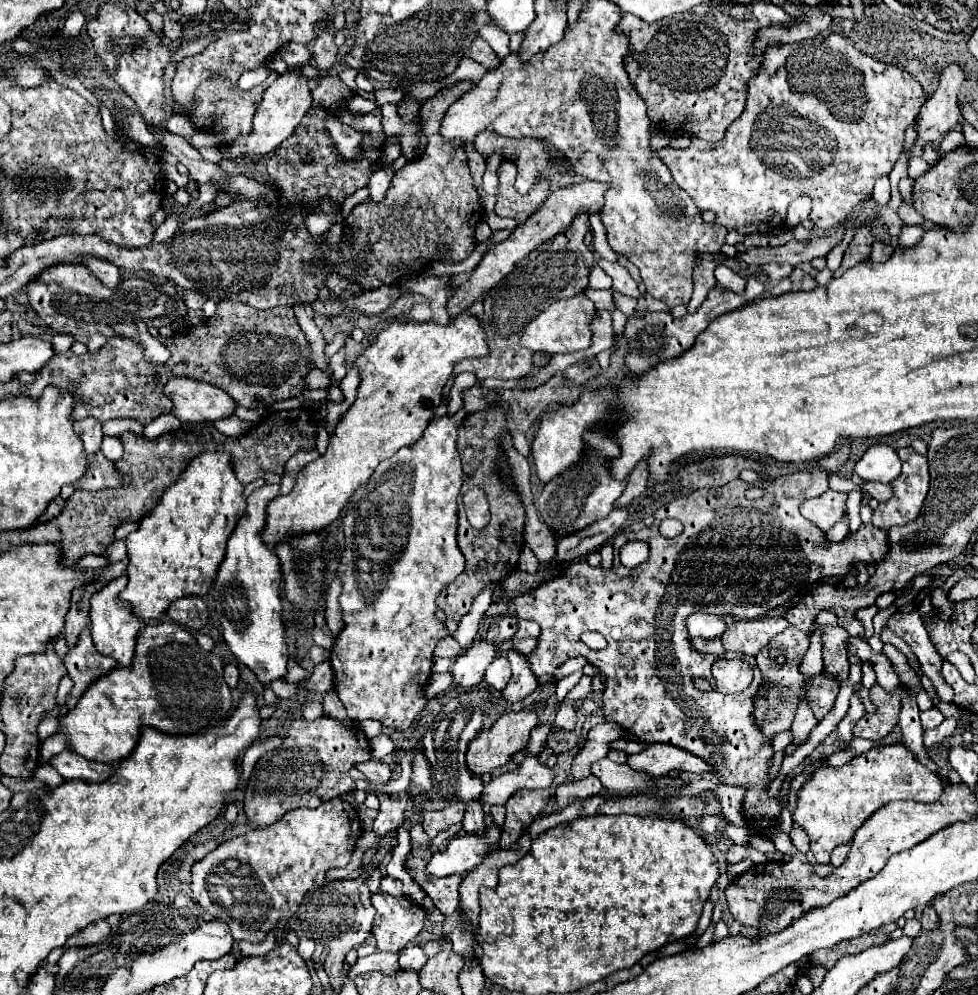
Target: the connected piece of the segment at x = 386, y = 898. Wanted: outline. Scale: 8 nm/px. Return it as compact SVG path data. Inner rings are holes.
M386 893L372 895L372 905L376 907L376 919L372 935L376 939L378 951L400 953L408 943L416 939L424 925L424 909L406 901L400 901Z

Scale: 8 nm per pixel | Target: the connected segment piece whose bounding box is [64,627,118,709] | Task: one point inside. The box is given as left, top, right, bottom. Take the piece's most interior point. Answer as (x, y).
(85, 665)

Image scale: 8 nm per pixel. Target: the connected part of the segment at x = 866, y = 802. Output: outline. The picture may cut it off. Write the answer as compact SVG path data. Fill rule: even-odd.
M902 743L874 747L854 757L844 767L822 767L798 791L794 823L810 837L810 849L818 863L828 863L832 849L850 843L856 829L880 807L896 799L914 799L934 803L944 791L942 777L924 767Z

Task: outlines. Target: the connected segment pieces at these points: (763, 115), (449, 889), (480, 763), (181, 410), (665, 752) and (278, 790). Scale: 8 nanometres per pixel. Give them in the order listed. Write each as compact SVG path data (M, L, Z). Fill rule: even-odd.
M830 33L830 35L818 35L810 41L800 41L800 43L788 43L788 45L780 45L780 47L772 47L764 53L764 65L760 67L758 75L748 83L748 101L746 101L746 109L740 115L740 119L736 119L728 129L722 141L718 143L702 143L692 139L692 145L688 149L672 149L672 147L664 147L660 151L656 151L656 157L670 169L672 179L694 199L694 203L702 209L708 211L712 209L718 219L716 223L724 225L726 229L736 229L742 235L750 235L750 233L758 233L764 231L764 227L770 231L772 227L782 227L784 219L786 219L786 211L792 199L796 199L796 195L810 195L812 199L812 221L816 223L818 229L822 231L830 231L836 225L840 225L844 221L844 217L850 213L850 209L856 203L868 201L872 197L872 189L874 189L874 181L882 175L888 175L896 163L896 159L900 157L900 149L904 147L904 131L908 125L914 123L922 101L926 101L924 89L922 85L904 69L896 67L896 65L886 65L880 63L864 53L860 53L854 47L854 41L848 37L842 37L838 33Z
M409 853L406 857L406 868L424 891L426 895L434 901L434 905L440 909L442 915L452 915L458 909L458 887L460 887L460 875L450 875L450 877L432 877L428 875L426 869L426 861L415 857Z
M520 711L520 713L504 713L502 717L498 717L498 721L494 721L494 725L488 731L480 731L476 735L476 739L472 739L472 743L468 745L466 751L466 763L468 769L474 775L482 775L482 773L490 773L502 765L506 765L514 753L522 751L530 739L530 731L532 727L538 723L538 715L534 711Z
M188 377L170 379L164 393L174 403L172 415L176 415L182 423L212 423L230 417L236 409L236 401L226 391Z
M646 745L644 751L636 755L628 755L628 767L640 773L648 773L650 777L664 777L668 771L688 771L688 773L702 773L708 771L708 763L704 759L690 755L684 749L674 745Z
M326 715L314 721L298 717L292 721L284 743L258 759L244 789L244 813L256 825L268 827L292 809L316 809L324 801L354 791L356 783L350 779L350 769L368 759L370 741L356 721L348 717L338 721Z

